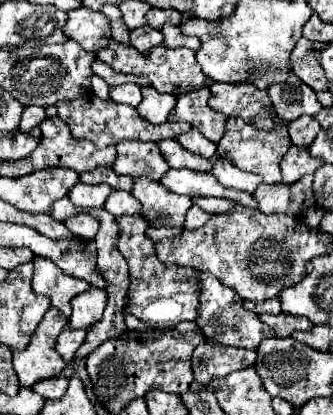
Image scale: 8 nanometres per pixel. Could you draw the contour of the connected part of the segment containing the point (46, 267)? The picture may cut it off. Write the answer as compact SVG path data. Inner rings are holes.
M40 256L34 258L34 278L32 278L32 290L36 294L48 296L52 306L60 308L60 312L68 318L70 316L70 300L88 290L90 284L84 280L76 280L74 276L68 276L56 268L50 260L44 260Z

